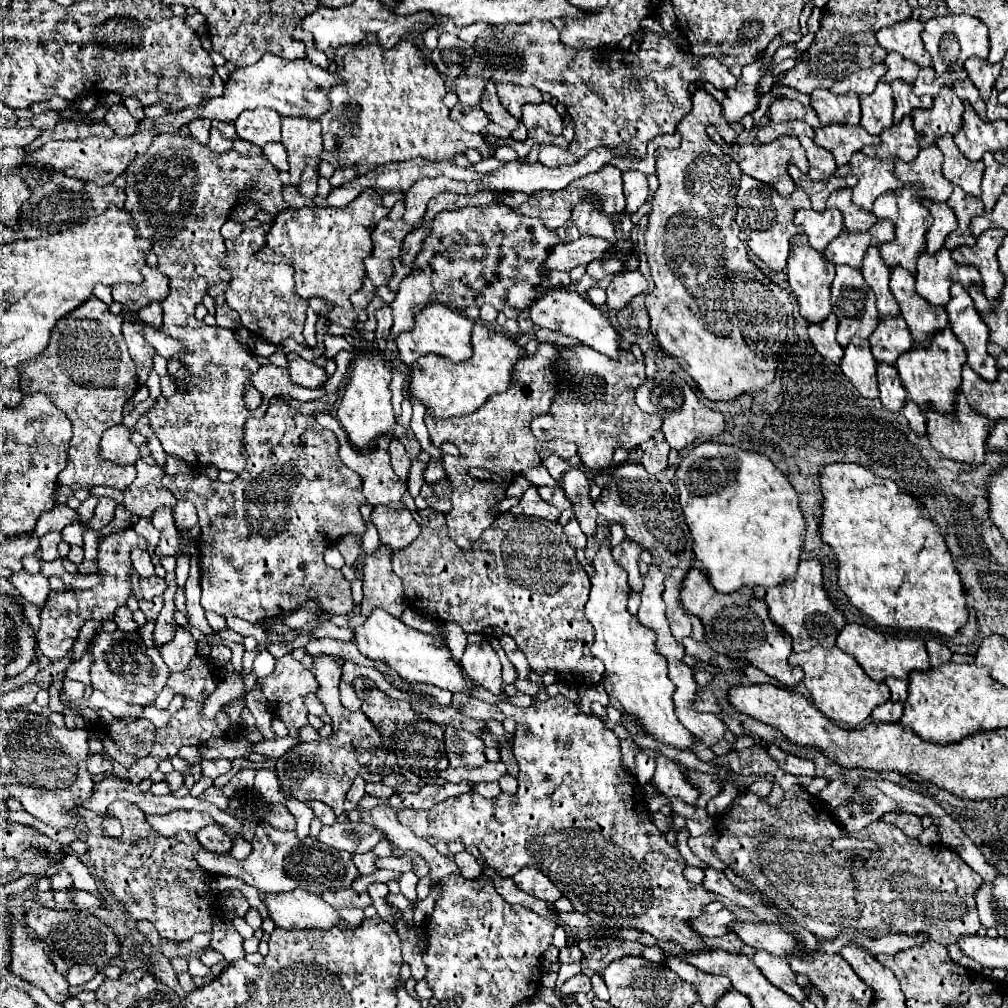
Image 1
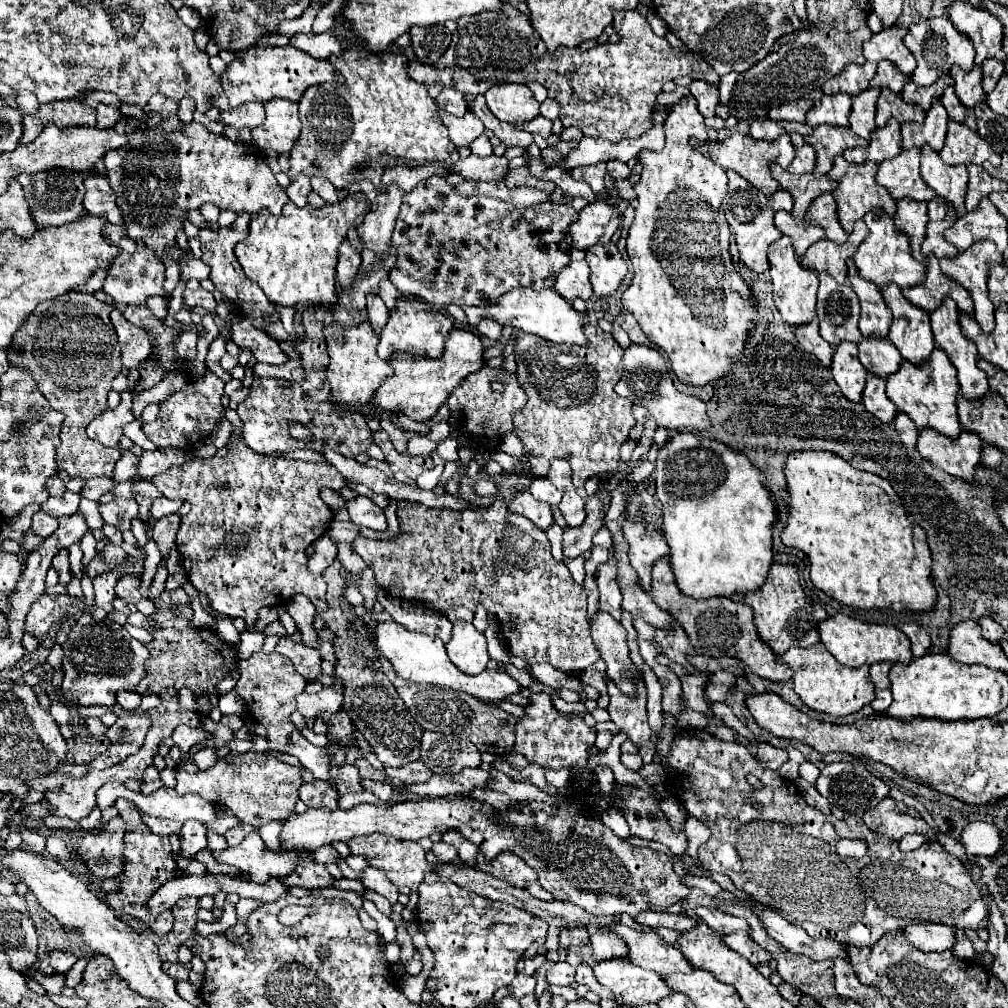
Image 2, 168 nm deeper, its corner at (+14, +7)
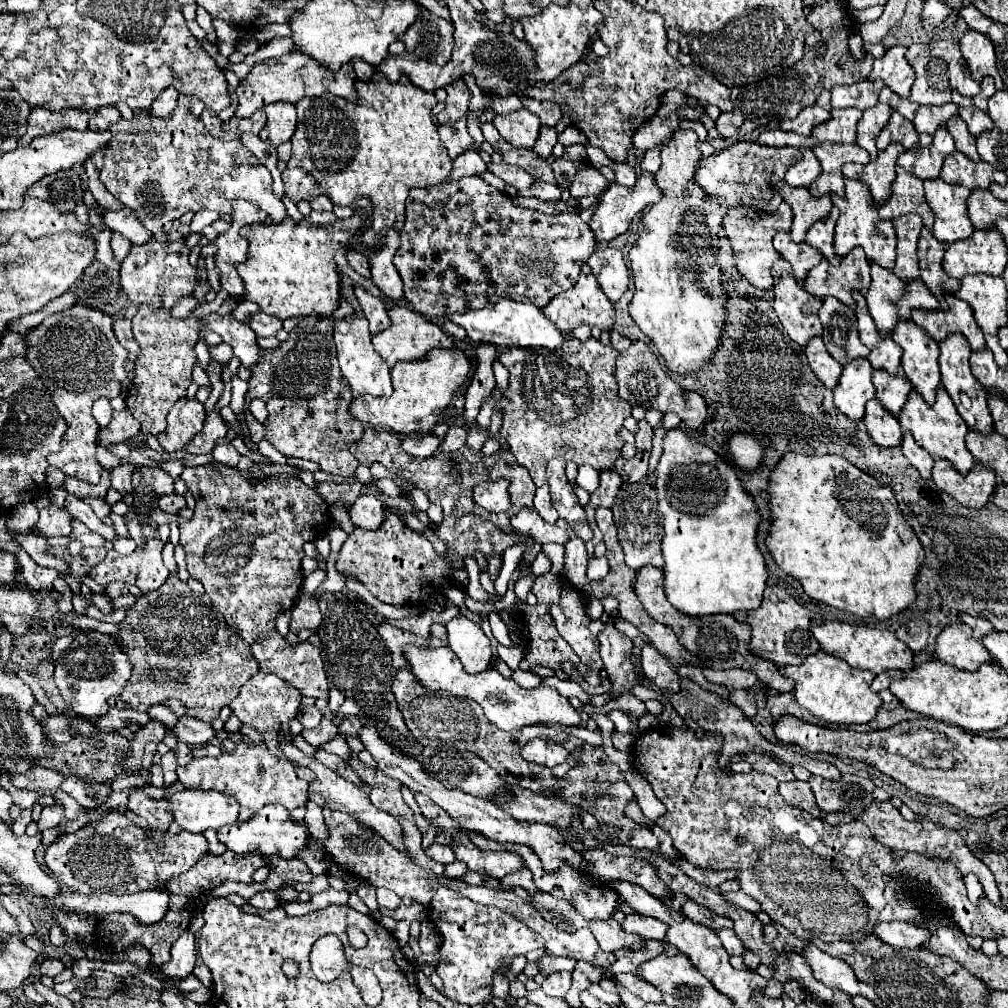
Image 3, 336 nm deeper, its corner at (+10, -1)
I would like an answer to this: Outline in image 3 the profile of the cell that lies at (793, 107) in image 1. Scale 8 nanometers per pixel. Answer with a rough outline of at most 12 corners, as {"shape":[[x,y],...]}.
{"shape":[[806,107],[796,119],[780,123],[782,131],[810,135],[818,123],[830,119],[830,111]]}

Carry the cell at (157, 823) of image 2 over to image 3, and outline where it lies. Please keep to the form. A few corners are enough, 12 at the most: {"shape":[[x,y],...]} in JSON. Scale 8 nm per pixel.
{"shape":[[130,793],[128,809],[166,833],[172,819],[164,799]]}

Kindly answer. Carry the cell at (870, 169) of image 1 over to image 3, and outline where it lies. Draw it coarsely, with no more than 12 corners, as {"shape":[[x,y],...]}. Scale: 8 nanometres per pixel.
{"shape":[[844,177],[834,251],[862,247],[882,267],[894,267],[896,231],[880,219],[870,187]]}

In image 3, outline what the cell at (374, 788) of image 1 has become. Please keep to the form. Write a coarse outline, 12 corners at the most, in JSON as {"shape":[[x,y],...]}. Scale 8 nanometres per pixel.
{"shape":[[372,789],[370,799],[390,815],[412,815],[400,789]]}

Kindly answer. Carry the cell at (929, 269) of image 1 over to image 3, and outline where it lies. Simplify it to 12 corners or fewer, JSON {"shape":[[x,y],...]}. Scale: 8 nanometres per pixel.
{"shape":[[944,295],[948,309],[914,309],[912,319],[932,339],[948,333],[966,335],[974,351],[986,343],[970,311],[954,295]]}

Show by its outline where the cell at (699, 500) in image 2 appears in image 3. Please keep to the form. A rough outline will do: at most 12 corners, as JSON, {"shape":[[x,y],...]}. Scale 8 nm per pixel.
{"shape":[[680,429],[656,469],[664,591],[686,615],[756,609],[762,517]]}

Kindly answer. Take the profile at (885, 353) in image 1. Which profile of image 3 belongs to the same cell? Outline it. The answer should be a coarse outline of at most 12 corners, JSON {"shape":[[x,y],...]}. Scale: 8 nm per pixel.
{"shape":[[872,373],[876,399],[898,417],[912,389],[904,373]]}

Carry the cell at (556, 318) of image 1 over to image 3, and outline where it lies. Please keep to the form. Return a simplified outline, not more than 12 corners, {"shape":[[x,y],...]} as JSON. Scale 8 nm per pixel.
{"shape":[[530,301],[450,315],[472,343],[558,349],[564,333]]}

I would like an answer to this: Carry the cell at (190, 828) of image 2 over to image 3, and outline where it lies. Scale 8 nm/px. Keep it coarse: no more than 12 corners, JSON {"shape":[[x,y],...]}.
{"shape":[[106,813],[48,847],[78,893],[136,893],[208,853],[204,835],[156,835]]}

